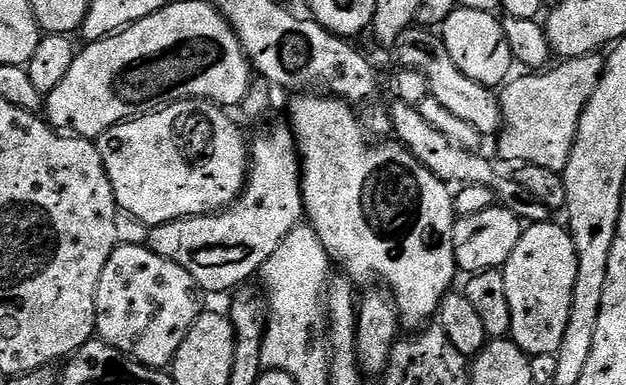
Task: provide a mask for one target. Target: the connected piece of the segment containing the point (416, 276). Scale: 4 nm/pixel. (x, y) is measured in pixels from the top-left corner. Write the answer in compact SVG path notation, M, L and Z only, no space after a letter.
M297 94L294 96L297 97L289 104L287 123L292 128L293 136L297 140L297 155L301 161L301 196L305 199L305 216L308 223L315 230L319 242L323 242L330 261L336 267L338 264L341 267L338 269L348 276L354 285L369 284L365 286L373 286L380 282L393 293L393 301L397 304L401 323L406 329L420 330L426 327L436 317L443 298L454 287L453 279L459 276L459 269L455 262L455 246L453 245L454 193L451 191L450 185L444 180L435 178L435 174L431 174L431 170L427 170L427 166L423 166L423 162L419 162L413 157L405 149L404 144L400 142L371 142L370 137L365 135L365 129L361 126L358 113L346 101L328 94Z

